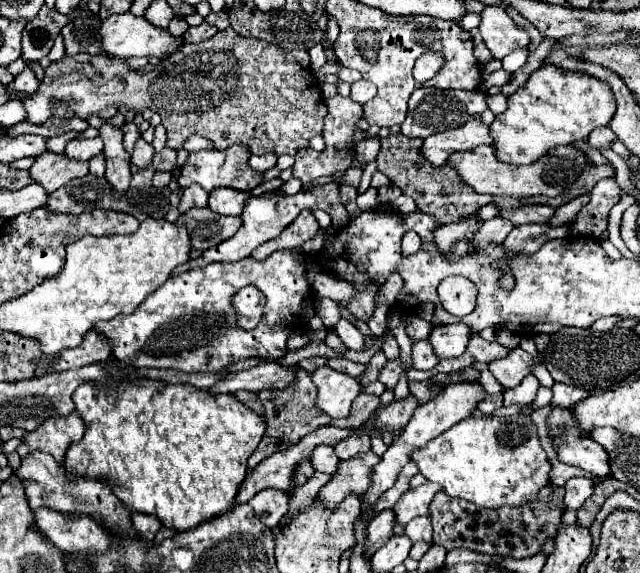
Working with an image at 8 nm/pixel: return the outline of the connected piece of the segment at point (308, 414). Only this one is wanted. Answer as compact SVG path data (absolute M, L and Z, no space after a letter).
M294 366L294 370L296 370L296 382L292 382L292 386L288 386L284 390L260 390L258 392L258 400L264 406L264 418L266 418L268 428L266 428L262 442L254 450L254 454L248 458L250 468L256 468L270 454L286 450L290 444L300 442L308 432L316 430L318 426L330 424L330 420L332 420L322 410L316 410L316 384L312 382L310 372L306 372L300 366Z

